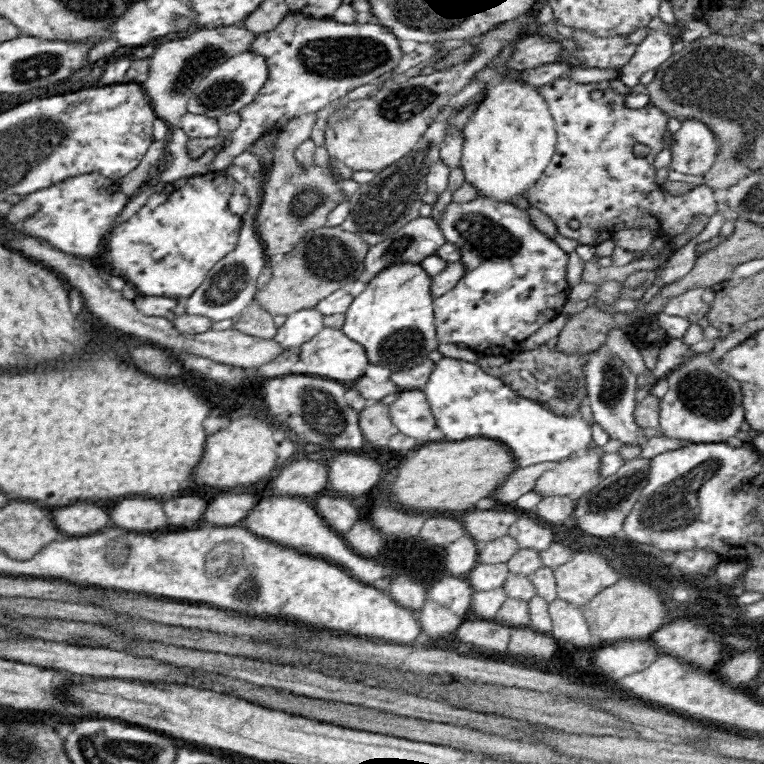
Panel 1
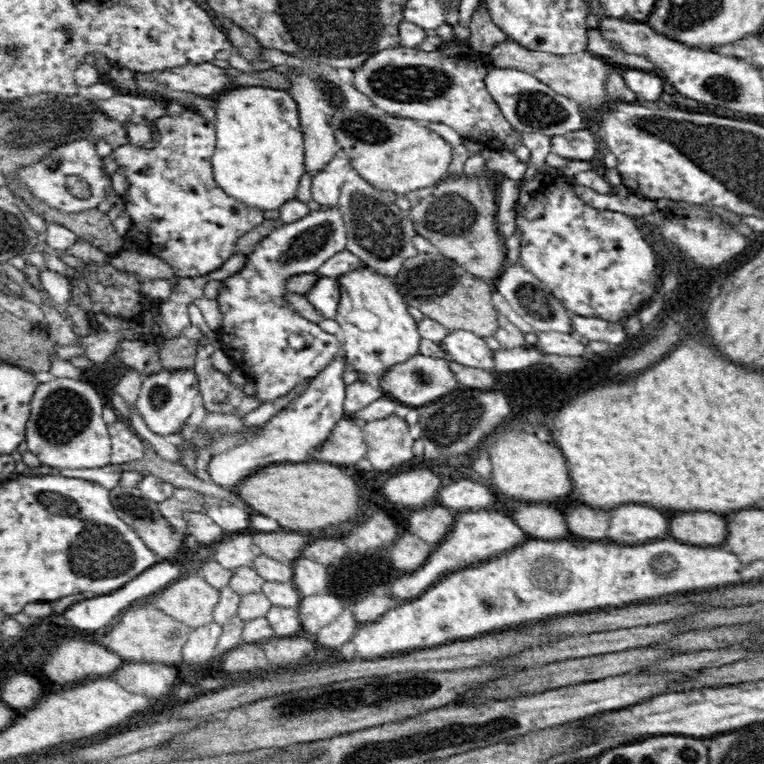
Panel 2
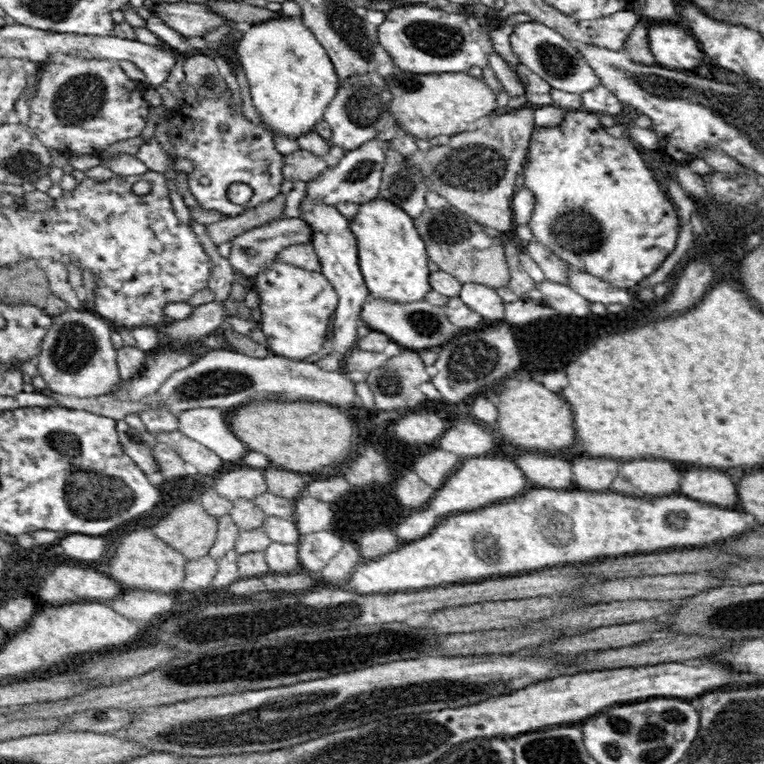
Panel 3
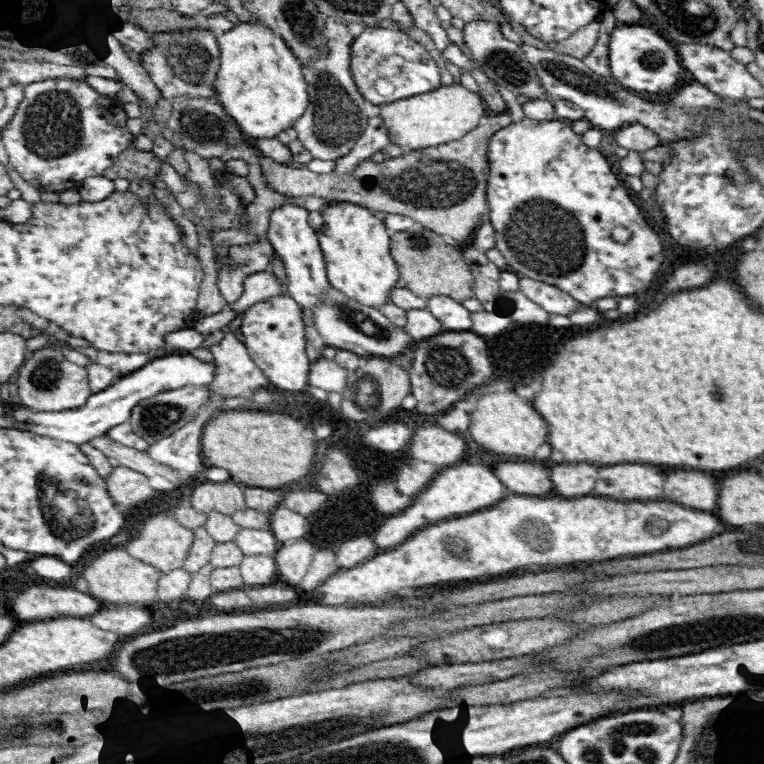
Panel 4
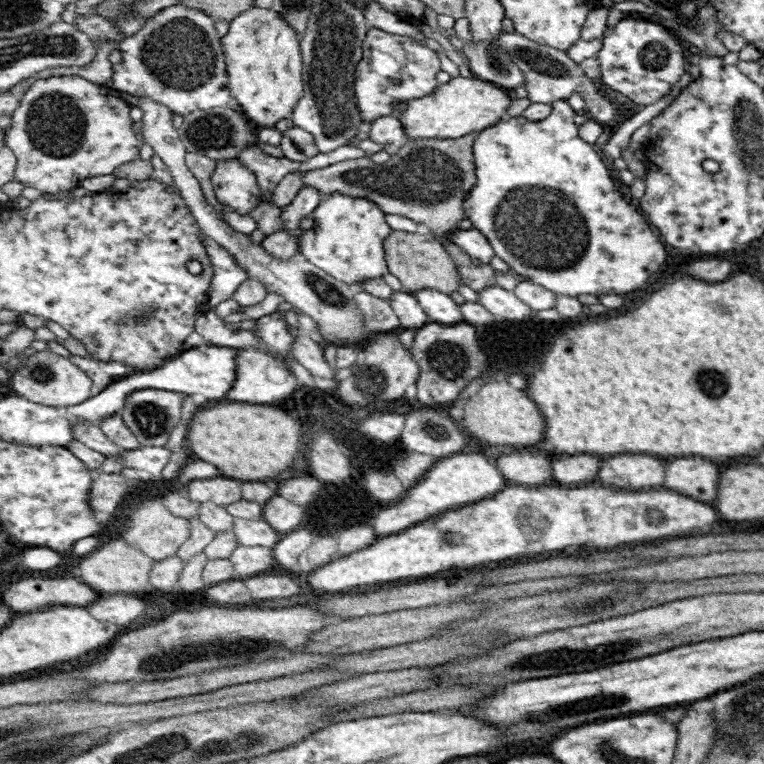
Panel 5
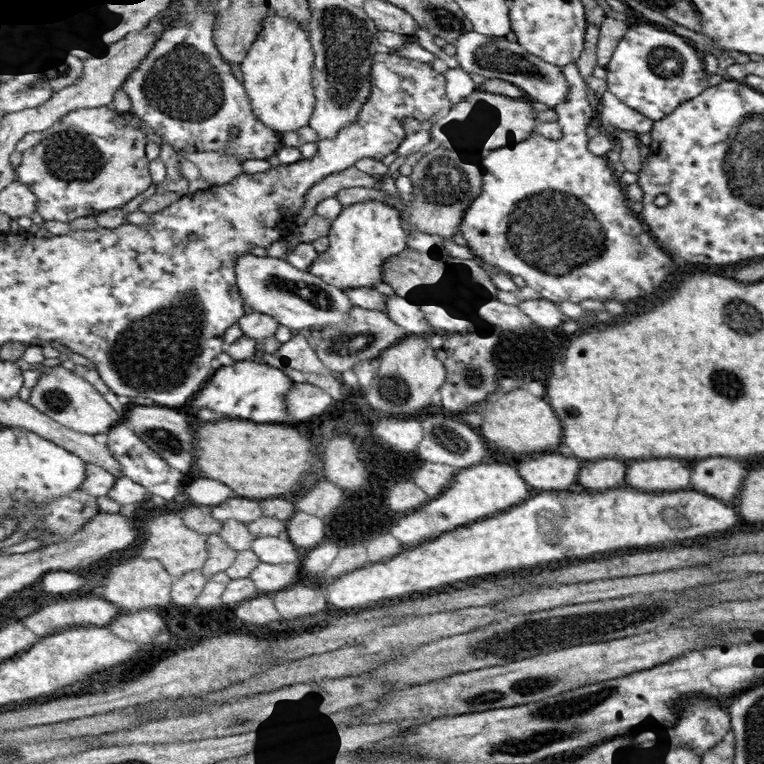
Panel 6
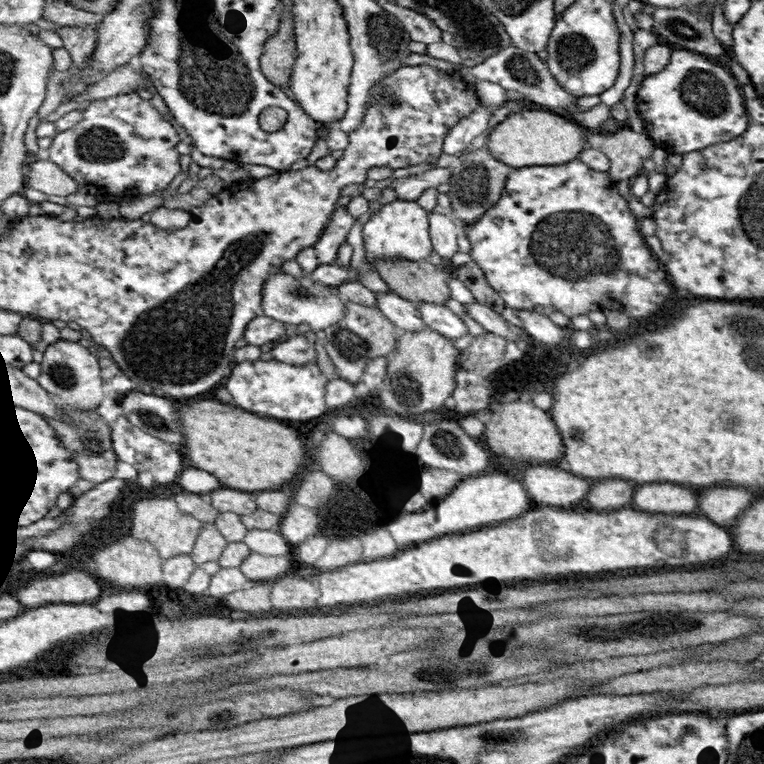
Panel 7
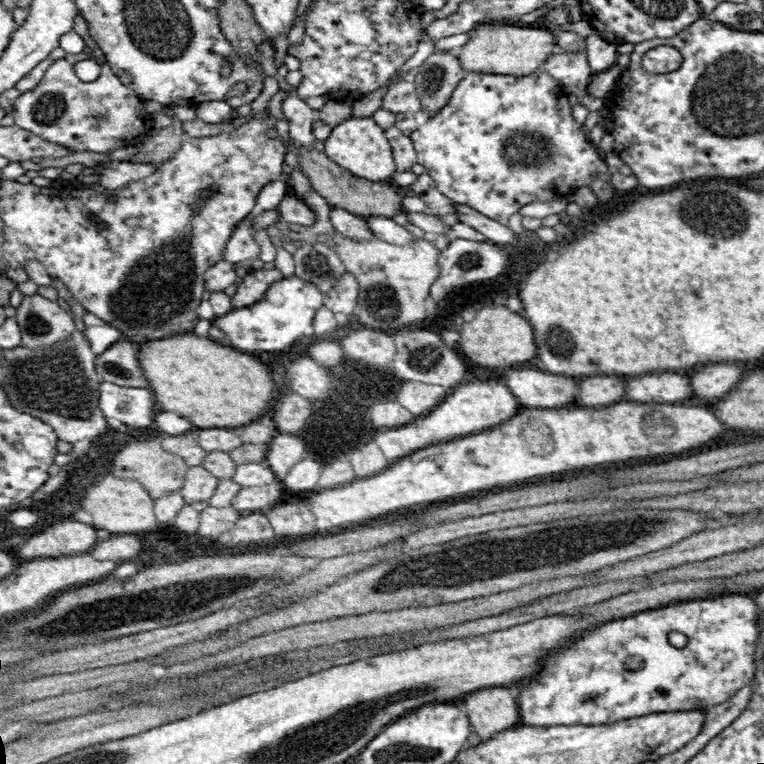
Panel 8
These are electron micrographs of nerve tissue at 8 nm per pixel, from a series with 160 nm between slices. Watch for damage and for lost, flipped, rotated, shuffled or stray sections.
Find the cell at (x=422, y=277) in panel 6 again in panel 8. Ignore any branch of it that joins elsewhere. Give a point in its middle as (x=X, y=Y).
(x=342, y=189)

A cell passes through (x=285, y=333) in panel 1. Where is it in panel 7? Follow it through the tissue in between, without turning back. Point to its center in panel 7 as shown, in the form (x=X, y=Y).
(x=441, y=318)

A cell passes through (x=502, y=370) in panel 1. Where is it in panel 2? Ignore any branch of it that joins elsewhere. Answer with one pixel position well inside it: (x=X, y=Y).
(x=218, y=394)

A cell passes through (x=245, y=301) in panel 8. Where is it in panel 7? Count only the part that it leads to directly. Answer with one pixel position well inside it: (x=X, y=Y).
(x=301, y=350)

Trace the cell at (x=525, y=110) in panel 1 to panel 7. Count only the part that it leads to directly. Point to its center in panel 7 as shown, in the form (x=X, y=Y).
(x=322, y=75)

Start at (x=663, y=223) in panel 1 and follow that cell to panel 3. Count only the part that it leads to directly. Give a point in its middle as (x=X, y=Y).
(x=226, y=149)

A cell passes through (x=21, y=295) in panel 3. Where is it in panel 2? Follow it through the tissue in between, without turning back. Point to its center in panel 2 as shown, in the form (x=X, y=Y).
(x=30, y=346)

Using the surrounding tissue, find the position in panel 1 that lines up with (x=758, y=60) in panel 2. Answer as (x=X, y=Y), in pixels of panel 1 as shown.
(x=4, y=42)

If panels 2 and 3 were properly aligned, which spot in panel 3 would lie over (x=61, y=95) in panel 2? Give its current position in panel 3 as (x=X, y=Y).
(x=91, y=31)

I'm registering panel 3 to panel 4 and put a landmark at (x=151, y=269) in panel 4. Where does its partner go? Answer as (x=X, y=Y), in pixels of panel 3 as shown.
(x=176, y=243)

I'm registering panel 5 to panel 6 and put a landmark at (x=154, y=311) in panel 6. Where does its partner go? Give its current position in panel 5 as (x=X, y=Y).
(x=135, y=282)

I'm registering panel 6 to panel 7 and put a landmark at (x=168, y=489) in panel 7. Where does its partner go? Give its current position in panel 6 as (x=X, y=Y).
(x=165, y=495)

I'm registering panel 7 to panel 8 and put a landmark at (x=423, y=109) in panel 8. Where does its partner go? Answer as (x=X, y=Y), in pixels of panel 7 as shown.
(x=468, y=188)

